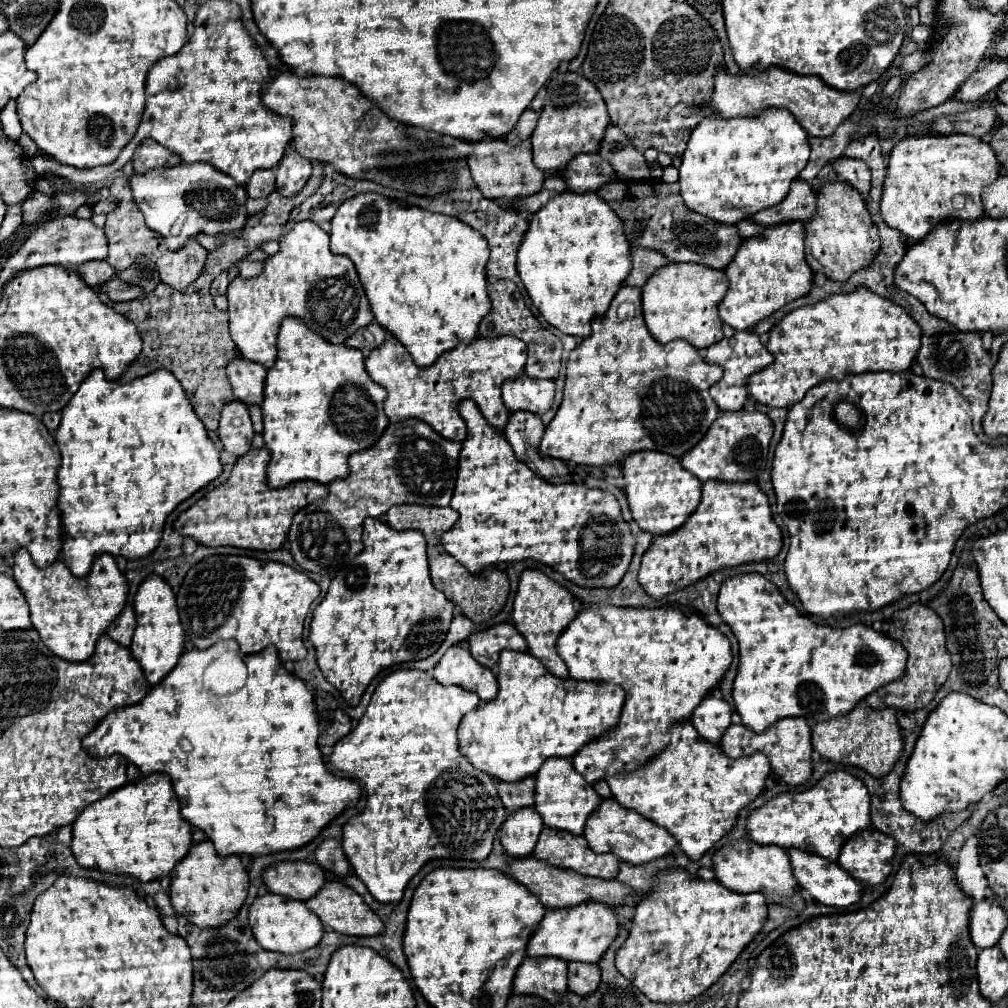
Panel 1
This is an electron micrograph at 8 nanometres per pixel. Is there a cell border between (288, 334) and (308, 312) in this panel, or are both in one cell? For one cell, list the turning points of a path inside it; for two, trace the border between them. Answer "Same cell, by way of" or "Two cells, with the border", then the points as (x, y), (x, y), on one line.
Two cells, with the border (269, 369), (274, 359), (276, 359), (276, 343), (281, 320), (287, 316), (300, 318), (313, 332), (316, 332), (326, 341), (333, 344)

